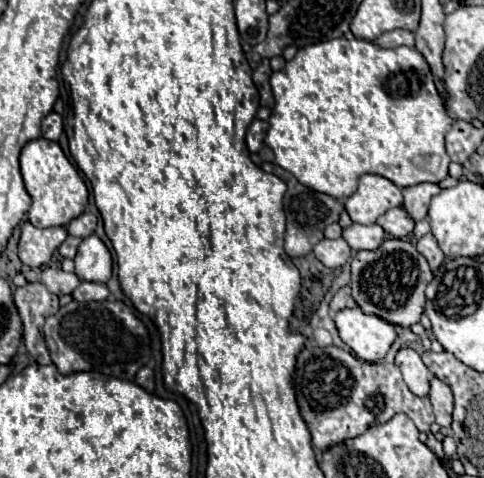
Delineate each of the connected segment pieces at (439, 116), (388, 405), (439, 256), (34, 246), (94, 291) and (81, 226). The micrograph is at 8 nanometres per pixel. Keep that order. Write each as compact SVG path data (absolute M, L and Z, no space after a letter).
M336 38L336 40L328 40L328 42L320 42L320 44L312 44L306 46L302 50L298 50L298 54L294 56L294 60L290 60L280 72L274 72L270 76L270 84L272 84L272 92L274 92L274 108L270 114L270 130L266 134L266 144L274 150L276 154L276 164L282 166L284 170L292 172L296 176L296 180L316 192L328 194L332 198L344 200L348 196L352 196L356 192L358 186L358 178L364 174L378 174L388 178L390 182L394 182L400 188L408 188L420 182L440 182L448 176L448 152L444 146L444 136L448 134L448 130L452 128L452 118L446 114L446 106L434 86L434 76L428 68L428 62L424 60L424 56L416 50L416 48L408 48L408 46L398 46L392 50L384 50L368 40L346 40L346 38Z
M336 346L304 348L296 358L296 370L292 376L296 390L296 402L300 414L312 434L314 448L318 452L330 450L336 444L344 444L350 438L364 434L374 424L388 422L394 414L408 414L420 432L426 432L425 444L442 461L445 461L442 442L430 431L434 422L428 396L416 396L408 390L396 364L374 364L356 358L354 354Z
M426 234L426 236L422 236L418 240L418 252L428 260L432 270L436 270L442 264L442 260L444 260L444 252L440 250L438 240L432 234Z
M28 220L22 224L18 256L30 268L40 268L50 262L54 250L66 240L64 228L36 228Z
M80 282L80 286L72 292L74 300L78 302L90 302L90 300L106 300L108 298L108 286L102 282Z
M84 212L68 224L68 234L78 236L78 238L86 238L94 232L94 228L96 228L96 216L90 212Z

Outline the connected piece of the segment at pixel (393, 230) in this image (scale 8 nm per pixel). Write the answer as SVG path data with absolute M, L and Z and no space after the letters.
M398 206L398 208L392 208L388 210L386 214L382 214L378 218L378 224L384 228L386 234L390 234L392 238L408 238L414 230L414 220L408 216L408 212Z

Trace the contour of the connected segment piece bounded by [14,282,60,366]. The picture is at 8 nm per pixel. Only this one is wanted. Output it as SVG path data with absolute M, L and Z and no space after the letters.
M30 282L24 288L16 288L14 292L14 304L18 308L24 332L24 346L30 354L30 360L36 364L50 364L50 354L46 350L44 344L44 334L42 334L42 326L44 320L52 314L56 314L56 310L60 308L58 304L58 296L48 292L46 286L42 286L40 282Z

